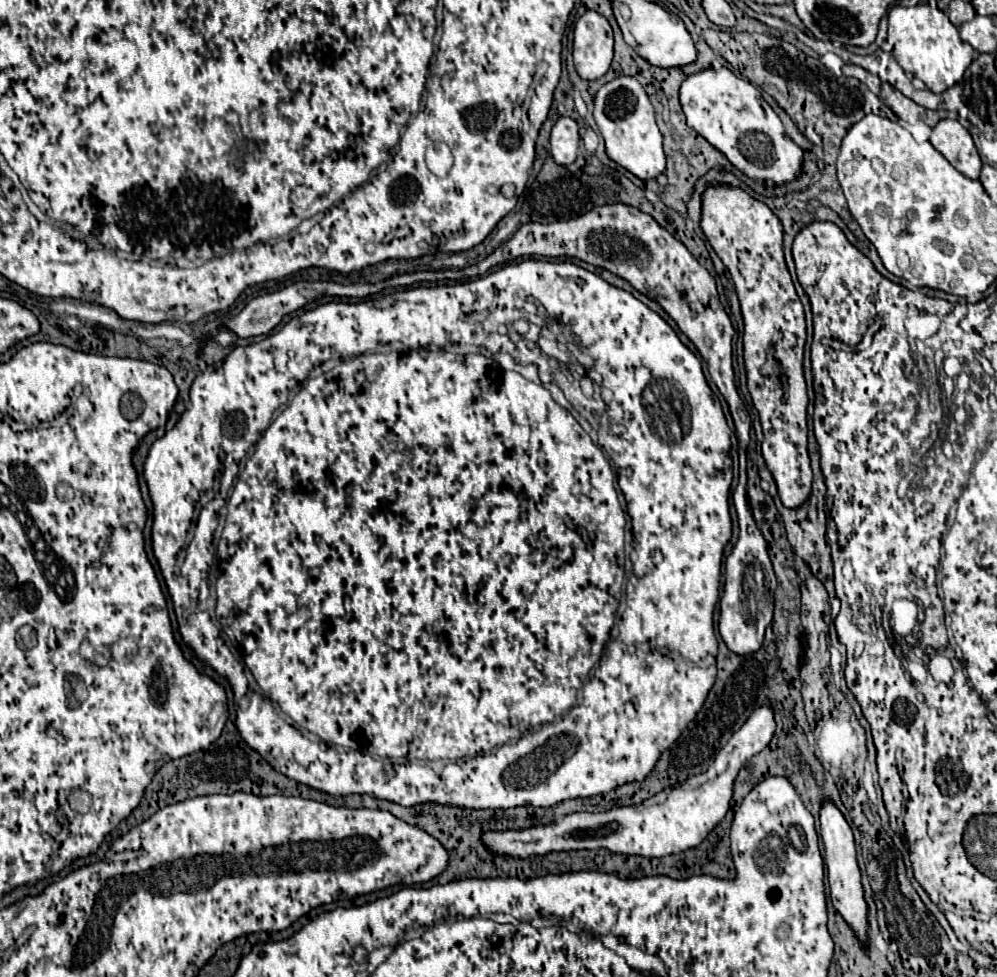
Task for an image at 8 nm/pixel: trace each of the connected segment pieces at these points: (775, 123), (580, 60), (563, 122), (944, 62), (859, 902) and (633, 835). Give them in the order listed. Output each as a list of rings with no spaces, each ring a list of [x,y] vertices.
[[[709,68],[689,76],[681,84],[679,100],[687,116],[687,124],[751,180],[781,186],[785,182],[793,182],[801,174],[803,148],[785,136],[779,116],[763,100],[761,92],[751,82],[735,76],[729,68]]]
[[[587,10],[573,30],[573,62],[583,80],[597,80],[607,74],[613,60],[613,32],[609,22]]]
[[[559,118],[551,130],[551,156],[557,164],[573,164],[579,152],[579,126],[573,118]]]
[[[935,4],[895,5],[888,12],[887,19],[887,38],[880,48],[886,52],[893,50],[897,64],[905,72],[923,80],[925,86],[937,94],[963,78],[963,72],[973,60],[973,48],[959,38],[957,28]]]
[[[825,798],[819,810],[821,820],[821,838],[825,844],[825,866],[827,866],[827,878],[831,888],[831,900],[833,906],[839,910],[839,914],[847,920],[847,924],[855,930],[855,934],[865,942],[867,932],[867,904],[863,900],[863,886],[861,886],[861,872],[855,860],[855,844],[853,844],[853,830],[847,824],[841,810],[833,804],[831,798]]]
[[[765,704],[749,716],[749,720],[729,738],[729,742],[719,750],[715,762],[707,772],[685,780],[673,788],[665,788],[657,796],[645,800],[637,806],[621,806],[601,814],[577,812],[565,816],[561,822],[549,826],[537,826],[527,830],[509,832],[487,832],[483,834],[485,846],[493,854],[527,858],[545,856],[553,850],[579,850],[579,848],[609,848],[615,854],[637,854],[649,858],[661,858],[667,854],[683,852],[701,844],[707,834],[723,820],[729,810],[729,800],[733,794],[733,780],[741,766],[755,754],[759,754],[773,738],[775,732],[775,712],[773,706]]]

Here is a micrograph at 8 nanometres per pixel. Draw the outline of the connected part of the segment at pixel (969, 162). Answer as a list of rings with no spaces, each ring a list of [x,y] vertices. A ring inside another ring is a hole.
[[[941,120],[929,142],[967,178],[977,180],[981,172],[981,158],[969,132],[957,120]]]

